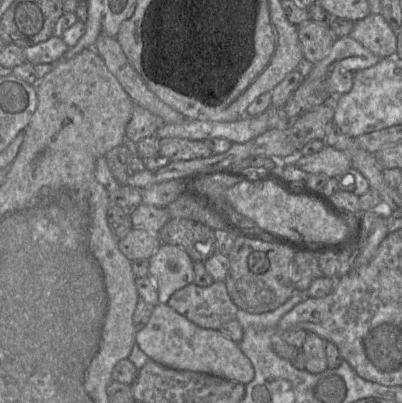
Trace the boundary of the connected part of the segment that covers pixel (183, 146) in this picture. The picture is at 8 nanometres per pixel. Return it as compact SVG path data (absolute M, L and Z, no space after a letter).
M168 137L159 140L158 155L170 161L191 160L207 158L213 152L204 141L185 138Z

